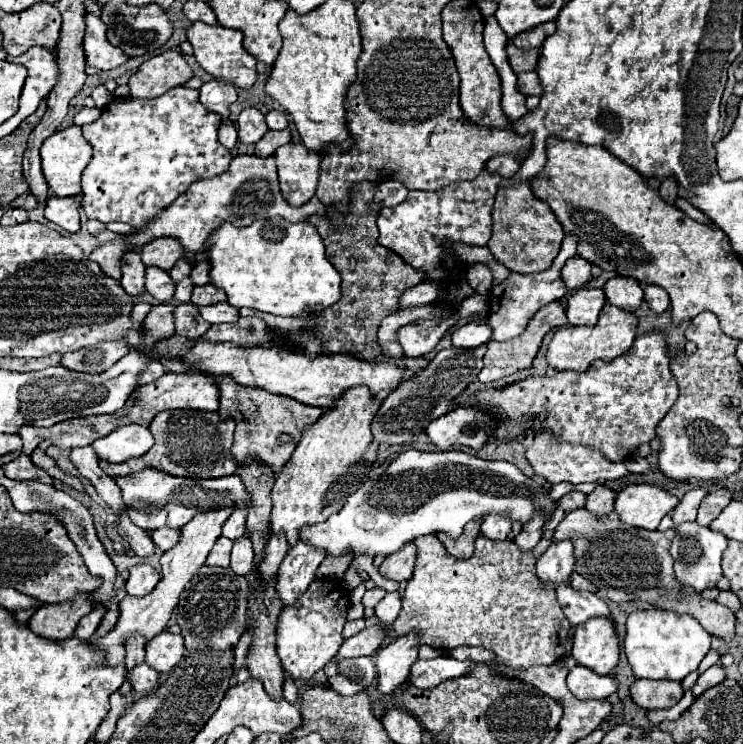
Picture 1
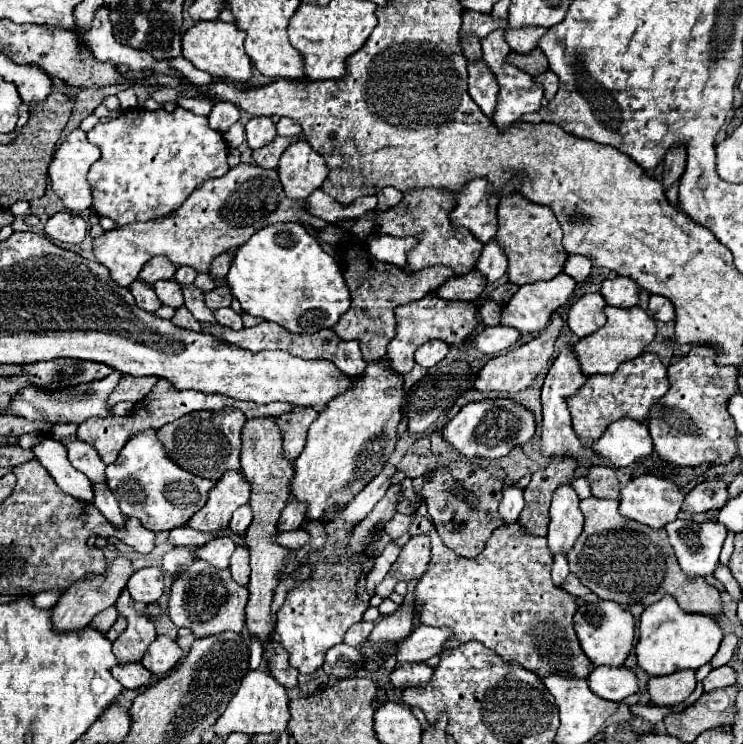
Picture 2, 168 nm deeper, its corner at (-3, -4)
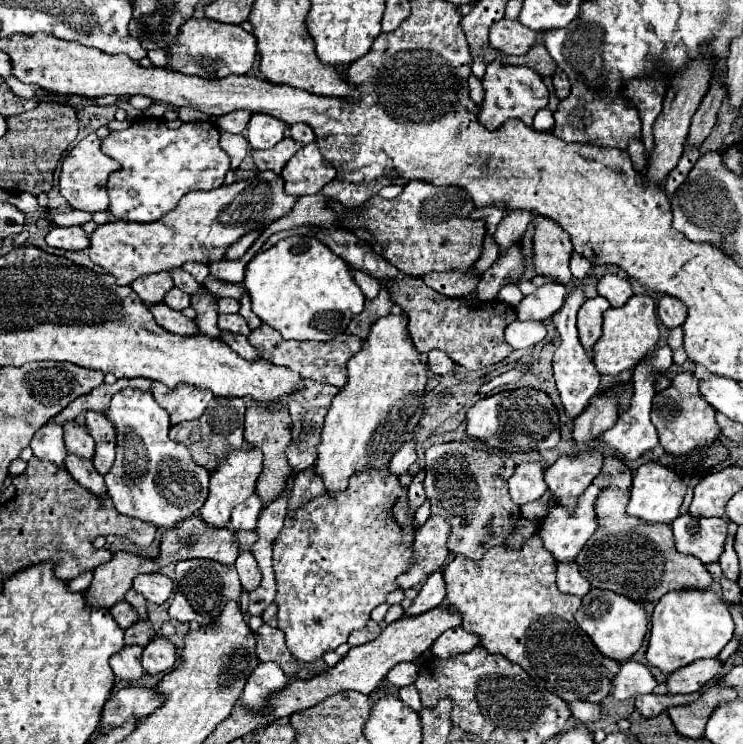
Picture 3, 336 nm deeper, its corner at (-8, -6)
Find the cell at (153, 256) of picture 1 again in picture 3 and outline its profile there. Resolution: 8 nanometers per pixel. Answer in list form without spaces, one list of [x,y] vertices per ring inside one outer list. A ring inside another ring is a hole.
[[[155,272],[155,274],[147,274],[137,278],[131,288],[139,294],[139,298],[145,304],[159,304],[163,302],[165,294],[173,288],[173,280],[169,278],[169,272]]]

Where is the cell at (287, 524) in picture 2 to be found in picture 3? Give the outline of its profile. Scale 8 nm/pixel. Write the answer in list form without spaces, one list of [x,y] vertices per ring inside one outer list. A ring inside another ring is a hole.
[[[309,466],[307,470],[303,470],[301,474],[297,474],[293,478],[293,486],[291,486],[291,498],[289,498],[289,512],[299,508],[301,504],[309,502],[315,496],[325,494],[325,484],[321,484],[321,478],[313,472],[315,466]]]

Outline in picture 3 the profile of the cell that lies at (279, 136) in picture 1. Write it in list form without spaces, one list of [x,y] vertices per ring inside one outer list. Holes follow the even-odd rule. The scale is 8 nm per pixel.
[[[283,138],[279,144],[275,144],[269,150],[255,150],[255,164],[259,170],[271,170],[275,174],[281,174],[283,166],[289,162],[289,158],[301,148],[303,144]]]

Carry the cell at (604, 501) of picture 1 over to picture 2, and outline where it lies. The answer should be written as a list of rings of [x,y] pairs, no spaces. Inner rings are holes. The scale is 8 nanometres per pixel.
[[[596,466],[590,470],[590,486],[592,486],[592,496],[596,498],[620,498],[620,482],[614,474],[612,468],[608,466]]]

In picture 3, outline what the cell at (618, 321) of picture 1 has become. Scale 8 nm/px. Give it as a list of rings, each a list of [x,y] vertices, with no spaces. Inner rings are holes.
[[[633,294],[621,308],[609,308],[603,316],[603,334],[593,346],[593,362],[599,374],[619,376],[625,370],[633,370],[659,340],[659,320],[655,314],[655,300],[649,294]]]

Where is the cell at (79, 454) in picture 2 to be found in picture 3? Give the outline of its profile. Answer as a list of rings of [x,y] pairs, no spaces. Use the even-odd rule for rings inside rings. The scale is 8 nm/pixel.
[[[75,420],[65,422],[63,424],[63,436],[65,436],[65,446],[69,452],[73,452],[81,458],[89,458],[89,460],[93,458],[95,442],[83,424],[77,424]]]

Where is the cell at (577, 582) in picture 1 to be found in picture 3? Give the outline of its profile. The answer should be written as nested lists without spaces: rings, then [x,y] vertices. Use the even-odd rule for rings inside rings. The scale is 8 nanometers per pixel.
[[[557,562],[557,586],[565,594],[583,598],[589,592],[589,582],[581,576],[577,562]]]

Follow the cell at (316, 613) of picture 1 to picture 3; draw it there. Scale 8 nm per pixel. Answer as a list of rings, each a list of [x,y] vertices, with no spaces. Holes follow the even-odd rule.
[[[389,464],[385,468],[365,468],[365,472],[357,472],[357,476],[349,478],[349,488],[345,492],[337,492],[337,496],[321,494],[321,496],[317,496],[317,500],[309,500],[309,504],[305,504],[305,508],[297,508],[297,512],[293,512],[293,516],[285,516],[285,526],[273,542],[273,572],[275,572],[275,582],[277,582],[275,602],[279,608],[277,610],[277,622],[279,622],[277,628],[285,634],[287,648],[297,660],[313,662],[313,660],[321,658],[323,652],[335,650],[339,644],[347,642],[347,638],[353,630],[365,628],[371,610],[375,606],[379,606],[381,602],[385,602],[385,596],[389,592],[397,590],[397,576],[407,572],[409,566],[413,564],[413,560],[415,560],[415,556],[413,556],[415,530],[417,530],[417,526],[415,526],[415,516],[409,510],[407,488],[399,482],[399,476],[393,476],[393,472],[389,472]]]

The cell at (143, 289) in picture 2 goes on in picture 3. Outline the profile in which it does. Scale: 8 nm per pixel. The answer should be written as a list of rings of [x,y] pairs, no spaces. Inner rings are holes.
[[[155,304],[149,310],[155,316],[157,324],[161,328],[173,332],[173,334],[179,334],[179,336],[199,336],[201,334],[201,330],[197,328],[195,320],[185,318],[181,312],[171,310],[167,304]]]

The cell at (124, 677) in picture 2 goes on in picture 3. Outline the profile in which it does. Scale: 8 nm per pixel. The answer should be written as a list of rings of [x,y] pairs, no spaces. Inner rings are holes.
[[[125,646],[121,648],[121,652],[113,654],[109,664],[115,672],[115,676],[123,678],[123,680],[137,680],[145,674],[143,666],[141,666],[141,652],[143,652],[143,646]]]

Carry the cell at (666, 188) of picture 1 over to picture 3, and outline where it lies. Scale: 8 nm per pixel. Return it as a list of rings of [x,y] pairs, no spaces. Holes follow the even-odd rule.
[[[711,80],[709,92],[705,94],[703,102],[699,104],[691,128],[689,128],[689,138],[687,138],[687,146],[701,146],[701,142],[709,136],[711,128],[715,126],[717,120],[717,112],[721,108],[721,102],[725,98],[725,84],[717,84],[717,80]]]

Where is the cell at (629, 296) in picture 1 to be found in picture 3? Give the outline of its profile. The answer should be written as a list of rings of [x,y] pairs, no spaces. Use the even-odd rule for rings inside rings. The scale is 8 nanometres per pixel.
[[[605,274],[597,284],[597,292],[607,298],[611,306],[623,306],[633,296],[633,288],[627,278],[617,274]]]

